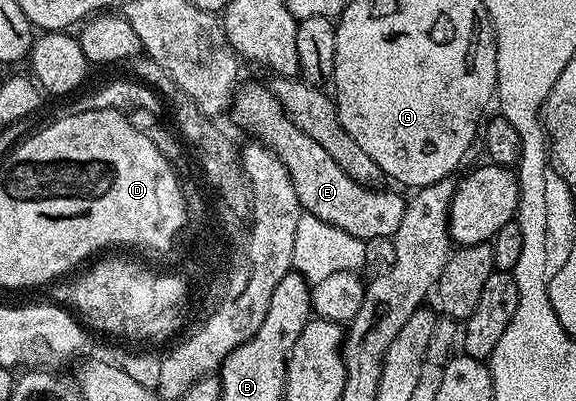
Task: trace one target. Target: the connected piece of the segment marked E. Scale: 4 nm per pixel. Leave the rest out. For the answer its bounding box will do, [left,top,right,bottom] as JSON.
[231,84,405,243]

